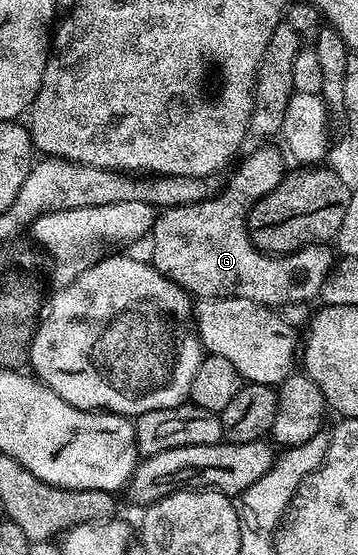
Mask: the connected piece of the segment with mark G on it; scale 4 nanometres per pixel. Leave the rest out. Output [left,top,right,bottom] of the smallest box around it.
[150,146,334,309]

